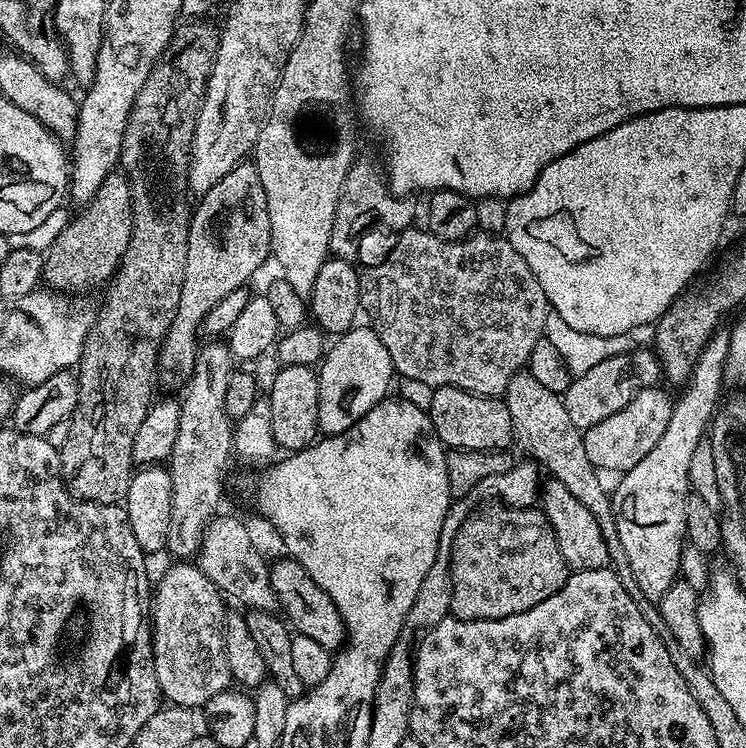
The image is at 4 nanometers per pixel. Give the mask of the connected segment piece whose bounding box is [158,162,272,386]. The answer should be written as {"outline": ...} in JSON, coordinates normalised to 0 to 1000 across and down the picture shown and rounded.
{"outline":[[[328,217],[308,227],[303,238],[298,238],[279,257],[267,263],[268,274],[259,277],[252,297],[252,358],[247,364],[247,381],[239,404],[239,414],[228,441],[220,449],[220,460],[214,464],[214,485],[212,488],[212,508],[220,513],[251,515],[263,493],[265,459],[263,448],[268,449],[276,420],[303,398],[314,388],[327,385],[331,374],[353,356],[361,352],[365,340],[365,303],[362,286],[357,275],[357,254],[351,254],[351,238],[346,238],[342,218]]]}

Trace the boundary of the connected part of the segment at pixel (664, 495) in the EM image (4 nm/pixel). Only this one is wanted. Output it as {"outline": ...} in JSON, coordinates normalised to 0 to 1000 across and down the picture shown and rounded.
{"outline":[[[961,441],[954,448],[954,456],[941,468],[936,484],[930,489],[928,501],[916,515],[917,525],[905,531],[898,564],[893,564],[893,575],[887,586],[882,586],[882,596],[855,618],[843,631],[830,638],[831,648],[826,658],[819,659],[820,686],[826,694],[828,719],[834,719],[834,735],[839,735],[839,751],[845,751],[845,762],[850,762],[850,775],[855,778],[855,786],[861,789],[865,802],[883,805],[890,798],[893,789],[912,770],[912,747],[914,735],[920,730],[920,676],[925,662],[922,630],[925,618],[930,612],[930,602],[945,587],[952,572],[952,563],[962,549],[965,535],[965,512],[973,504],[973,488],[976,484],[976,452],[977,445]]]}

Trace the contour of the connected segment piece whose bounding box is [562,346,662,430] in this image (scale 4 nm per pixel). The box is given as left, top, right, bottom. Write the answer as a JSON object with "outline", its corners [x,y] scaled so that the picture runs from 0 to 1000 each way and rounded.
{"outline":[[[849,464],[823,479],[812,479],[812,484],[802,484],[802,489],[786,495],[786,500],[771,504],[767,515],[753,525],[759,553],[764,553],[769,570],[780,575],[802,570],[802,564],[818,559],[818,553],[828,553],[828,548],[861,521],[881,517],[886,508],[885,477],[878,469],[873,464]]]}

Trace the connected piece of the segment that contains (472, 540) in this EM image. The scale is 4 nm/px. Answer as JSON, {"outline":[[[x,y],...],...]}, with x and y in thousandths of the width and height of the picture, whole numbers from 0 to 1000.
{"outline":[[[723,678],[674,680],[660,697],[631,694],[617,705],[607,719],[609,730],[603,734],[606,745],[607,802],[605,822],[614,829],[666,829],[684,821],[700,821],[721,805],[732,805],[763,773],[761,753],[748,735],[743,709]]]}

